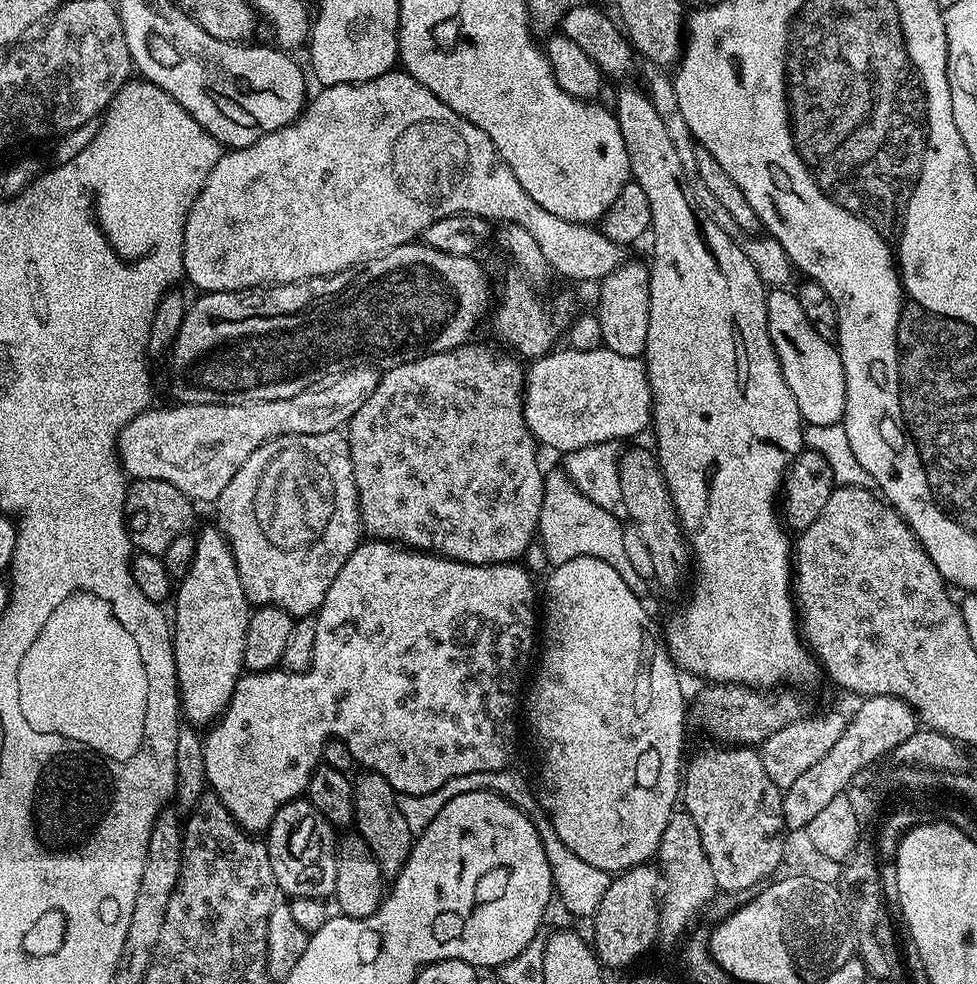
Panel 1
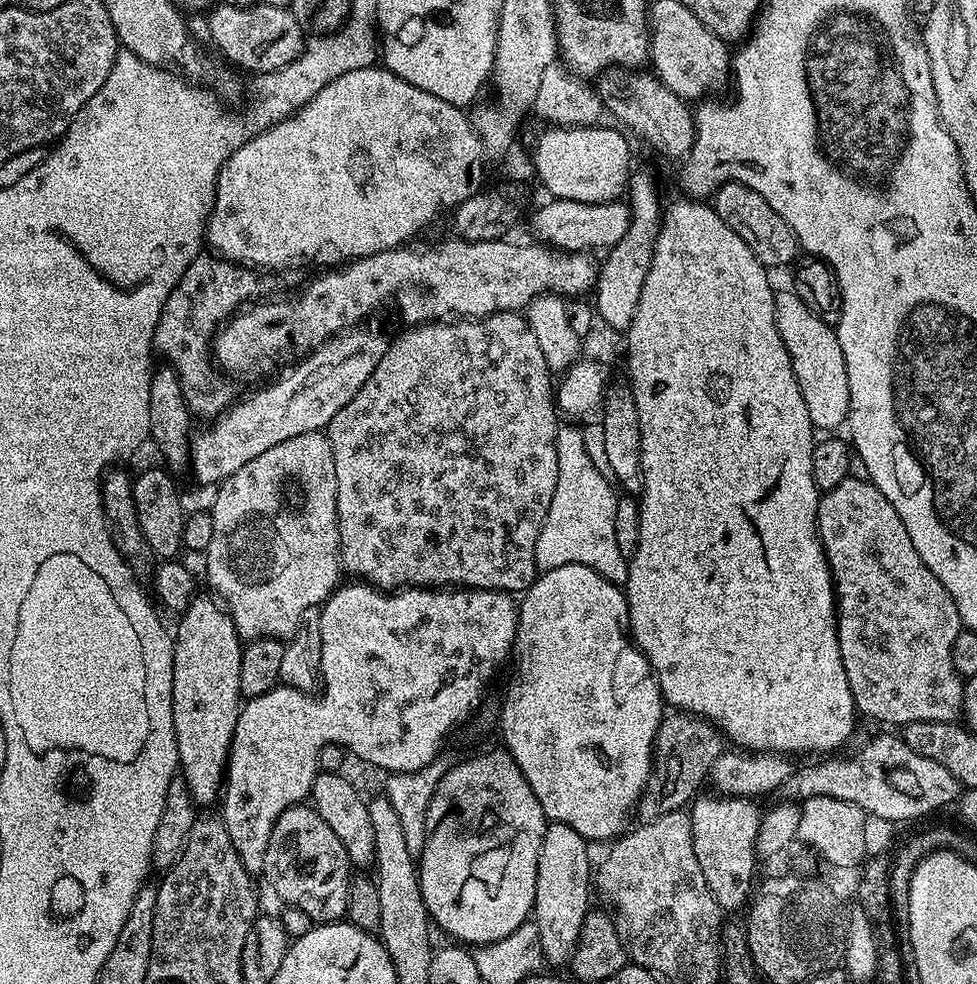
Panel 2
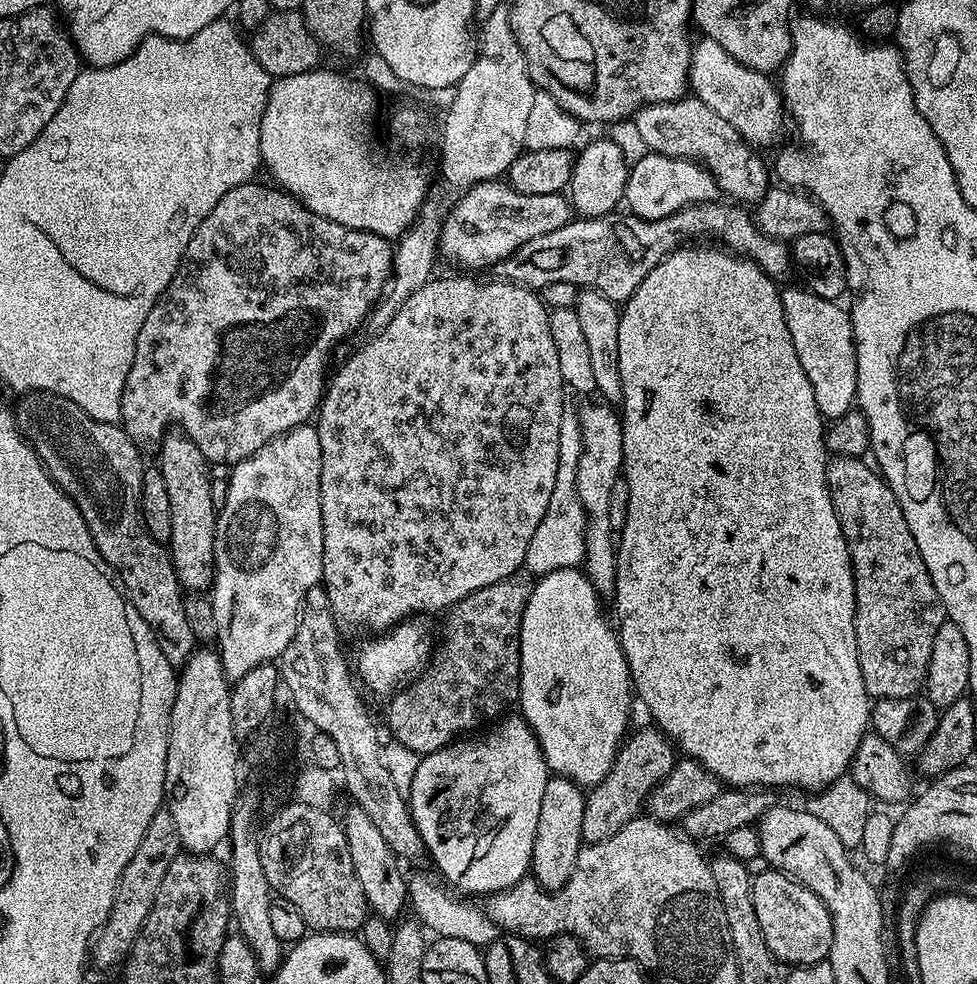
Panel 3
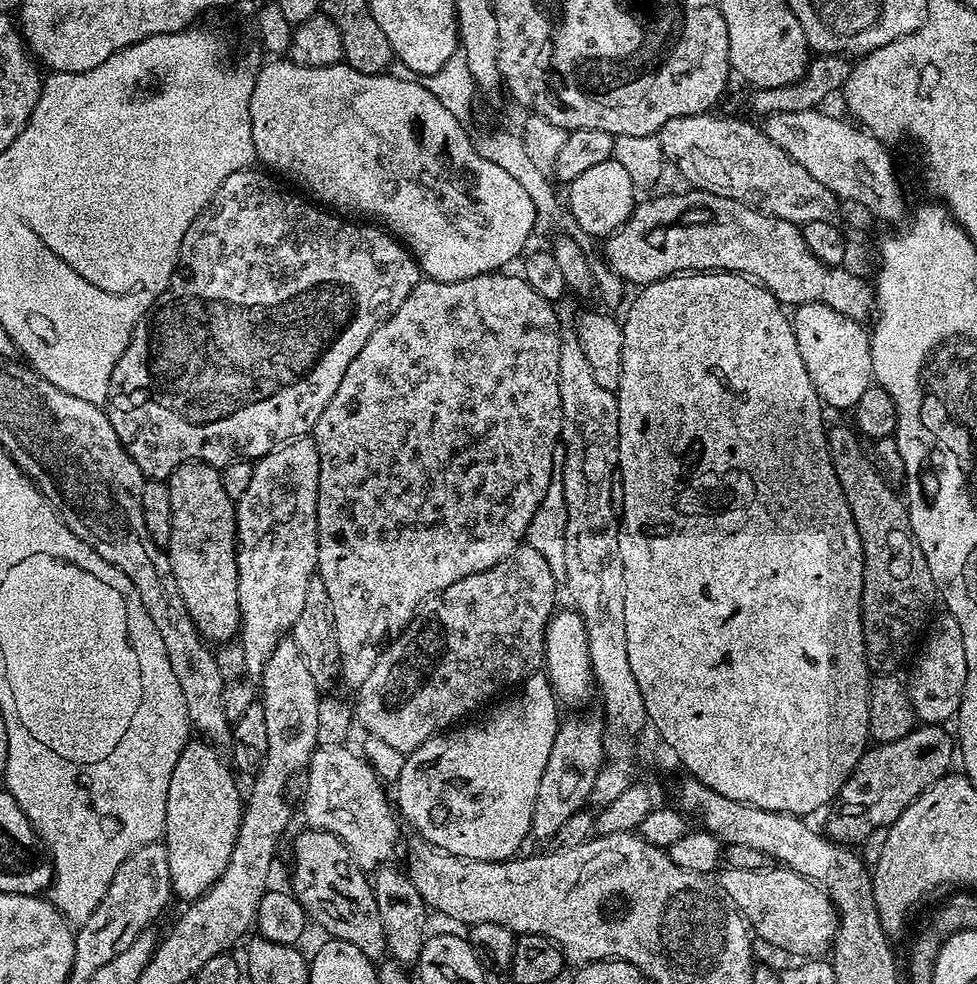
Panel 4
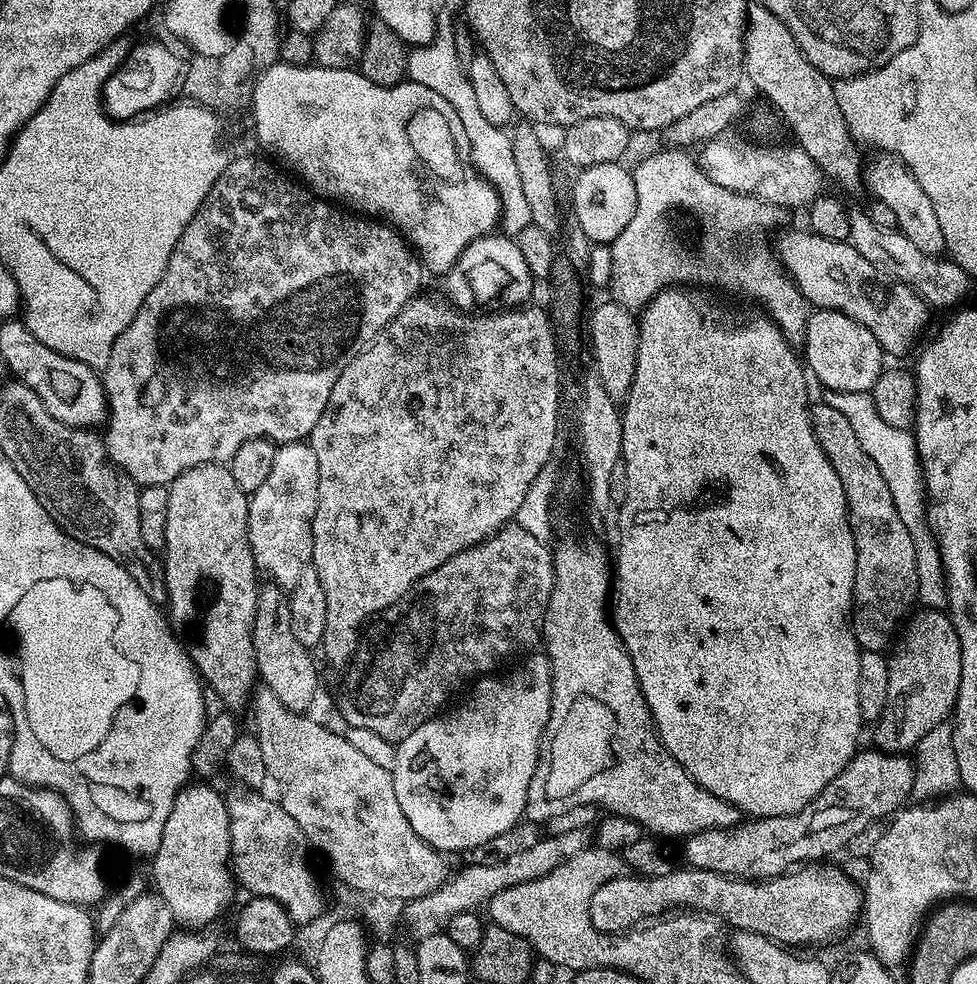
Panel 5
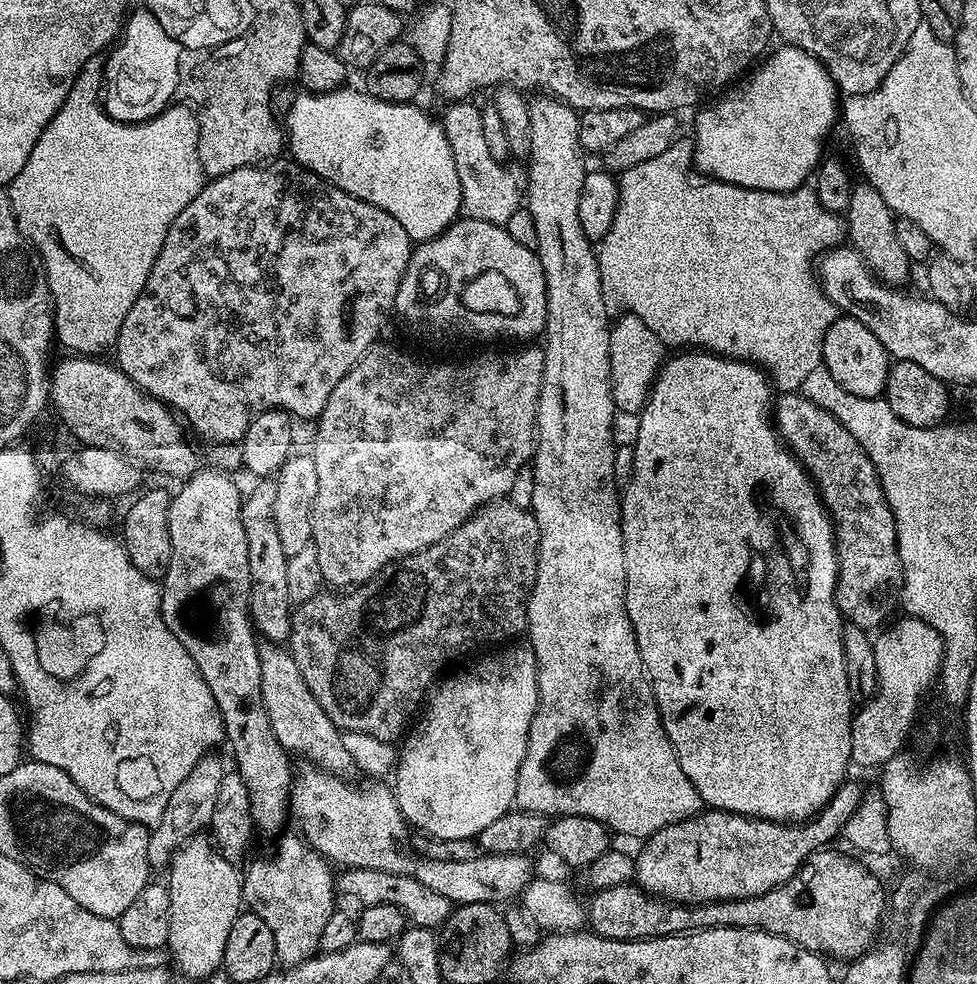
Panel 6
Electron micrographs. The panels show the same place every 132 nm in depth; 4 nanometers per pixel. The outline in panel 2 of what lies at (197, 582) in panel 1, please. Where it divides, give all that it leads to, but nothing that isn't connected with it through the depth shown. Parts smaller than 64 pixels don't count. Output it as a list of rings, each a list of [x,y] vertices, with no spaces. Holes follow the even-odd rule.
[[[197,594],[192,597],[190,606],[179,617],[180,625],[174,628],[172,649],[172,721],[176,735],[176,749],[180,755],[178,765],[182,778],[197,805],[217,803],[228,767],[228,751],[232,749],[234,726],[242,707],[238,670],[242,637],[236,633],[232,617],[223,604],[211,595]]]

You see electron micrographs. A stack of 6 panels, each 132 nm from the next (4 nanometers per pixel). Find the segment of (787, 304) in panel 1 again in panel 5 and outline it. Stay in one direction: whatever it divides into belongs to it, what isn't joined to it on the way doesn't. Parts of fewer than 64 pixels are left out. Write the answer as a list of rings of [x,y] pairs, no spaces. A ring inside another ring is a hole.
[[[817,308],[809,315],[802,347],[807,371],[814,380],[816,375],[821,389],[830,392],[871,392],[874,382],[878,382],[886,367],[886,353],[880,347],[878,338],[874,338],[874,334],[870,334],[862,322],[854,322],[854,318],[838,310]]]

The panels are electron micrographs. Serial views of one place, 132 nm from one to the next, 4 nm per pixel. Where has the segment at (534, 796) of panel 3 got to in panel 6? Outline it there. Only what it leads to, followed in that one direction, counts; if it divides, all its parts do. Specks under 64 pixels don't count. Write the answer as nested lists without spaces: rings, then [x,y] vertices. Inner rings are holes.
[[[516,642],[501,647],[493,651],[496,652],[493,656],[484,656],[453,676],[445,675],[427,697],[417,720],[403,739],[394,769],[396,802],[406,822],[424,830],[433,839],[479,837],[486,826],[515,803],[516,779],[526,754],[530,722],[538,706],[534,650],[521,644]]]

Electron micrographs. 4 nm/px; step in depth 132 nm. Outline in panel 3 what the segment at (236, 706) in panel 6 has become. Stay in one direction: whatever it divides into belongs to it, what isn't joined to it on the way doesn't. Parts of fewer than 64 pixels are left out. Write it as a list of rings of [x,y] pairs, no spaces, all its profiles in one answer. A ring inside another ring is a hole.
[[[179,430],[165,432],[158,445],[158,467],[166,482],[170,497],[170,555],[181,589],[192,594],[204,594],[212,587],[214,578],[214,538],[216,537],[216,510],[210,496],[213,473],[208,473],[210,462],[194,446],[187,434]]]

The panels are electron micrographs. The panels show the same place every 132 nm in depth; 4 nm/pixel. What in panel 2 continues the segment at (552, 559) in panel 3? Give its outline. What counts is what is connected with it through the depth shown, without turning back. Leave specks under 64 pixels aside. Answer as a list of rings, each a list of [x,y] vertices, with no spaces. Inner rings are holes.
[[[557,427],[556,449],[558,486],[554,486],[554,498],[550,502],[550,510],[542,522],[542,530],[534,546],[537,569],[540,572],[549,572],[558,570],[558,566],[571,564],[590,566],[590,570],[602,574],[612,584],[622,586],[628,581],[629,557],[624,556],[622,550],[618,550],[618,542],[614,539],[617,489],[602,471],[601,465],[592,461],[588,444],[578,429]]]

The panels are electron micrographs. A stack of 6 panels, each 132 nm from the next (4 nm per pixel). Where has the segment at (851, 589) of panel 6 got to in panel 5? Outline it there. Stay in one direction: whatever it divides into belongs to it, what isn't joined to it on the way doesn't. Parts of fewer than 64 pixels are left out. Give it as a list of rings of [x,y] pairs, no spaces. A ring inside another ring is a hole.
[[[823,402],[817,404],[814,408],[816,437],[826,458],[830,458],[830,466],[834,466],[834,474],[842,478],[848,520],[856,543],[852,628],[863,651],[884,652],[893,647],[902,625],[913,611],[912,603],[915,605],[918,600],[920,583],[914,538],[910,538],[906,522],[898,518],[898,506],[894,506],[894,498],[890,495],[890,486],[886,486],[886,478],[882,478],[882,470],[878,470],[878,466],[874,466],[874,458],[862,450],[862,442],[858,442],[858,434],[854,434],[850,422],[846,422],[846,417],[834,410],[834,406]]]

